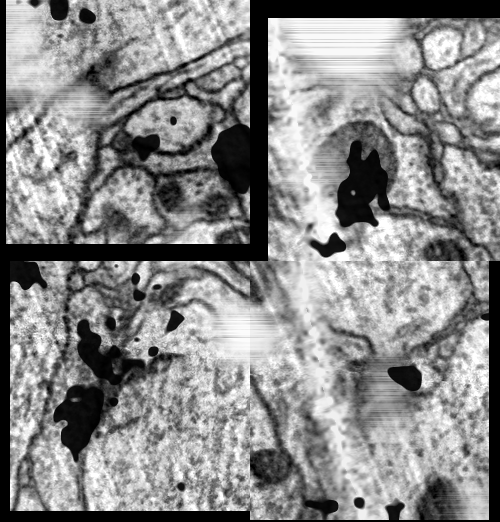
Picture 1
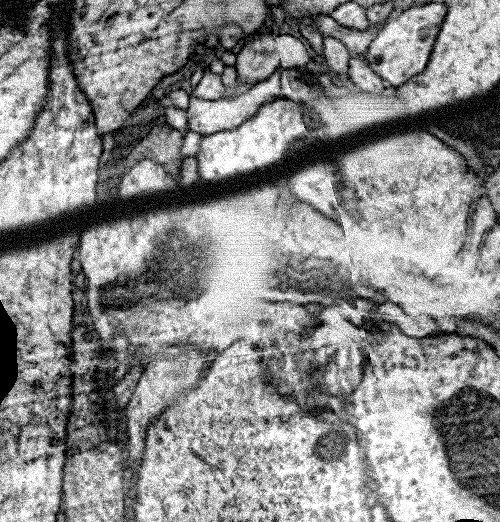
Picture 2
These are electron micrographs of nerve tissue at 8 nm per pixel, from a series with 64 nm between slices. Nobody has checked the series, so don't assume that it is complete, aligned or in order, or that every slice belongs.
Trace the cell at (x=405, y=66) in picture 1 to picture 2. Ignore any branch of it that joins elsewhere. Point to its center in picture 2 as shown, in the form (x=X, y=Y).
(x=337, y=56)

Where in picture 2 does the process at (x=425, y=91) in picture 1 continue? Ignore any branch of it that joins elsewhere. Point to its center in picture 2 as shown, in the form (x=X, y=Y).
(x=361, y=76)

